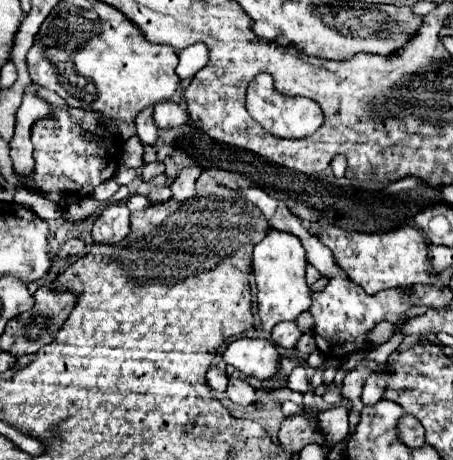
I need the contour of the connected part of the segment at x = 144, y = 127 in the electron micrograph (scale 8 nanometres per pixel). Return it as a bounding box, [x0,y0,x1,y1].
[135,108,155,146]

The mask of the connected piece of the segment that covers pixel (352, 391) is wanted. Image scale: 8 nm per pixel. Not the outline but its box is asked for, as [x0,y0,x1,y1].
[341,366,371,400]

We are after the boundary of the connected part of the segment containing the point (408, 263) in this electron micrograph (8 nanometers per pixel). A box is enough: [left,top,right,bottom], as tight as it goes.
[317,226,431,294]

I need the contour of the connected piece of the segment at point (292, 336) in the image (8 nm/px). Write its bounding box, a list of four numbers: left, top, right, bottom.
[271,322,301,348]

